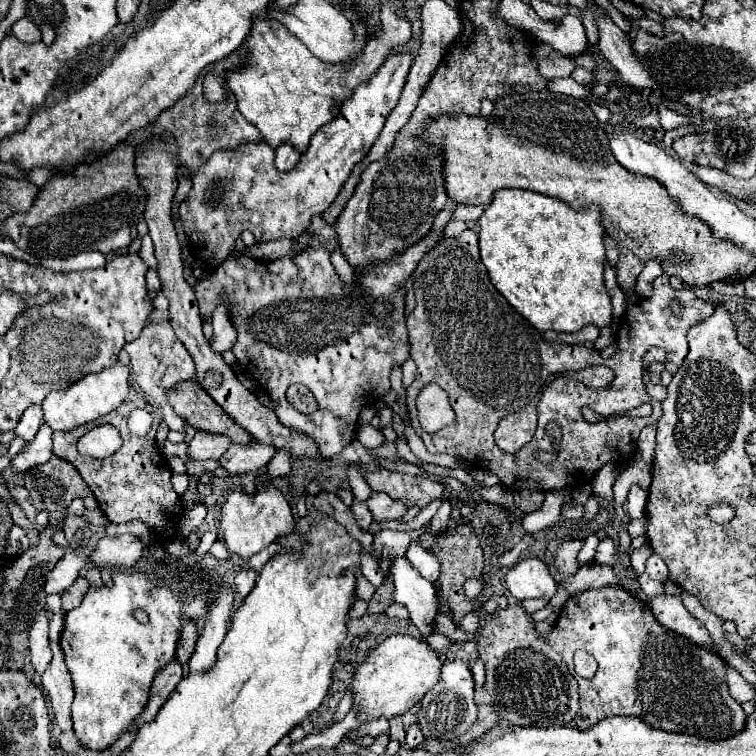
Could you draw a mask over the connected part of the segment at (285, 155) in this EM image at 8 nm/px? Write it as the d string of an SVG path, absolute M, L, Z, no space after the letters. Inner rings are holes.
M281 145L281 149L275 151L275 167L279 171L291 171L299 161L299 157L301 155L291 145Z

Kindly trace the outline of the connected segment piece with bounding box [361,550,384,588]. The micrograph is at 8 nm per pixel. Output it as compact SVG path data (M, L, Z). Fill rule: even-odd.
M363 550L363 555L361 556L361 570L363 576L370 581L376 588L378 588L384 580L384 576L378 572L379 567L375 559L365 550Z

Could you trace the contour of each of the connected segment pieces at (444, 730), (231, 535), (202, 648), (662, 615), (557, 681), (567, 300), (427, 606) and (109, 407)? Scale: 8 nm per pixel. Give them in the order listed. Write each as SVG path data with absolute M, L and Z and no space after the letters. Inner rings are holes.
M455 659L455 661L443 661L441 679L439 683L425 693L421 699L421 709L417 713L417 723L423 731L425 739L437 739L437 741L449 741L461 737L477 717L477 707L473 701L473 675L467 663Z
M263 487L255 491L253 495L245 491L229 491L223 507L221 507L221 519L219 527L223 531L223 539L229 551L233 551L239 557L251 557L259 553L263 547L271 545L277 537L293 533L295 521L289 509L289 503L285 495L275 487Z
M221 585L215 603L211 605L205 621L205 629L197 641L195 653L189 661L189 669L193 673L209 673L217 661L217 649L223 643L227 631L227 619L233 605L233 591L229 585Z
M661 593L649 599L649 607L657 617L657 621L661 621L661 625L665 625L667 629L681 633L695 645L705 645L713 649L713 645L709 645L709 633L705 631L701 621L689 615L689 611L681 603L681 597Z
M509 605L507 609L499 609L497 619L489 617L485 625L479 627L479 635L477 649L487 671L485 691L491 695L493 707L501 719L513 725L537 727L571 723L579 709L577 681L561 661L561 655L539 637L531 615L525 613L523 607Z
M499 189L499 193L493 197L493 201L485 209L485 213L479 217L479 249L481 249L481 259L483 259L483 265L487 267L491 283L541 333L549 331L549 329L575 333L575 331L581 331L587 325L595 325L595 327L611 325L611 321L613 321L611 297L609 297L609 293L605 289L605 279L603 279L603 267L607 263L603 237L605 237L605 229L603 229L603 223L601 223L601 209L599 209L599 205L587 205L583 209L571 209L561 199L555 199L555 197L549 197L549 195L541 195L541 193L535 193L535 191L525 191L525 189Z
M405 555L393 559L391 577L395 583L395 601L409 609L411 621L423 635L433 633L433 619L437 615L435 585L425 579Z
M117 361L109 369L85 375L83 379L71 383L67 389L51 391L43 401L45 423L49 423L55 431L65 431L65 429L73 429L77 425L85 425L93 419L117 409L127 399L127 393L129 393L127 377L129 377L129 369Z

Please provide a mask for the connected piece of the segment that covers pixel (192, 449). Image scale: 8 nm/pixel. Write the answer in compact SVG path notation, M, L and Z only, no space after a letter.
M197 431L189 443L187 453L193 459L219 459L221 453L225 453L231 445L233 445L233 441L221 433Z

